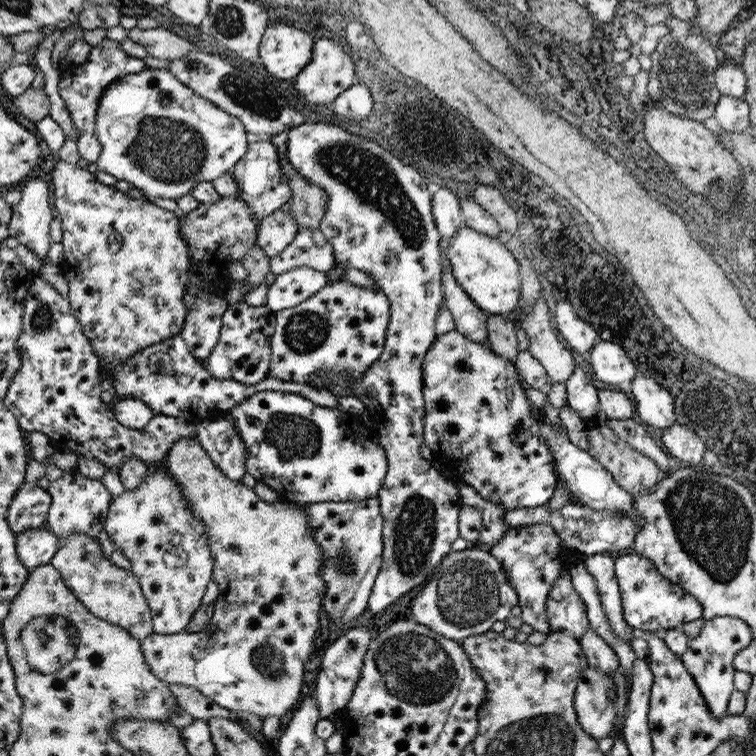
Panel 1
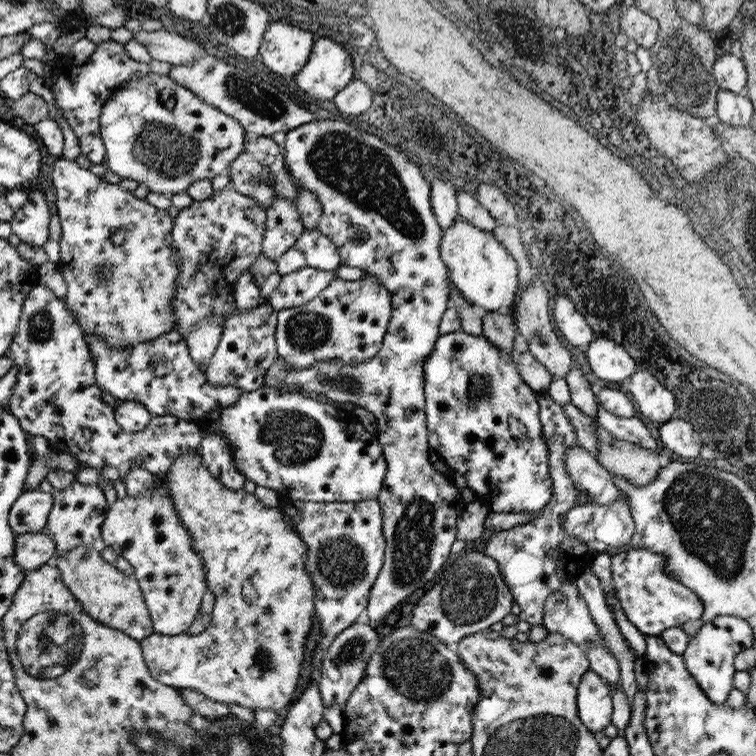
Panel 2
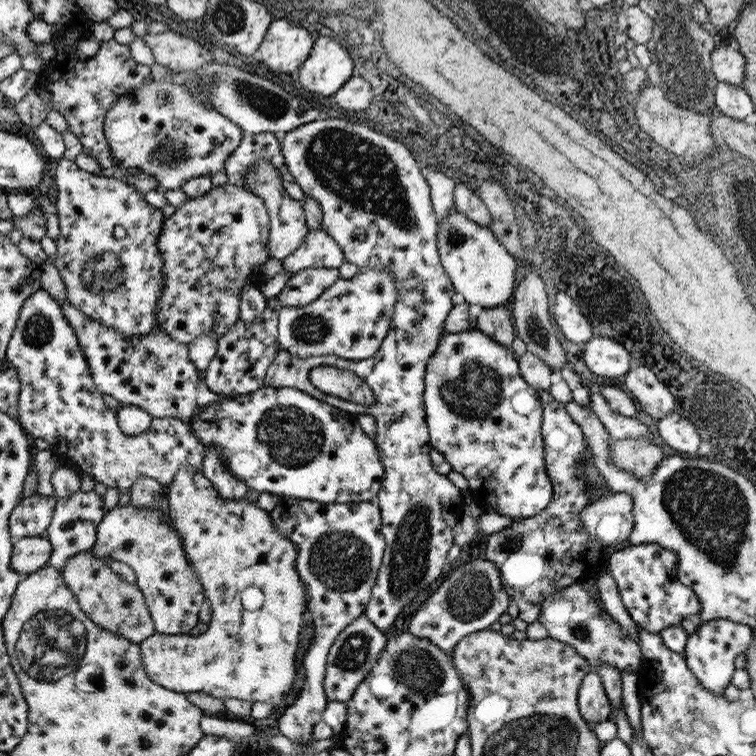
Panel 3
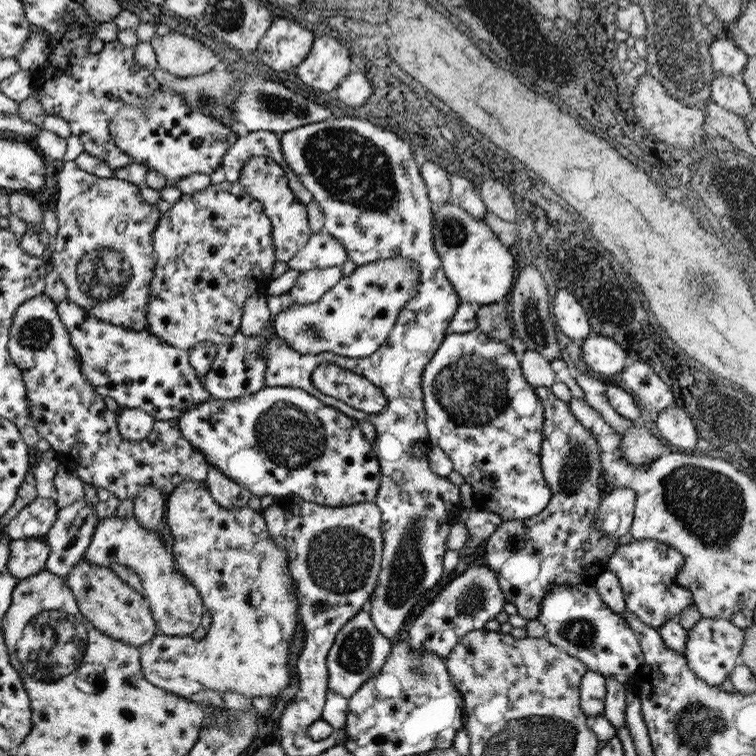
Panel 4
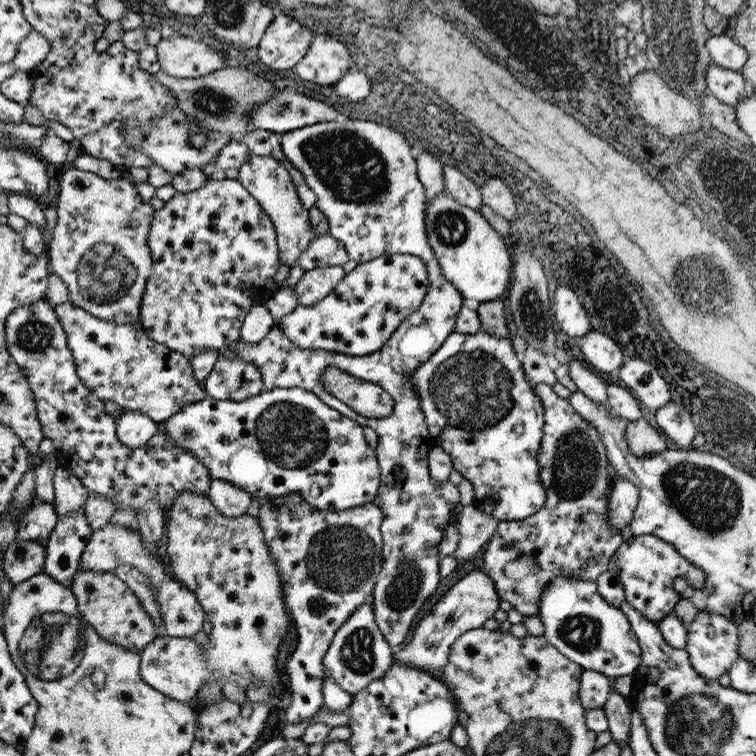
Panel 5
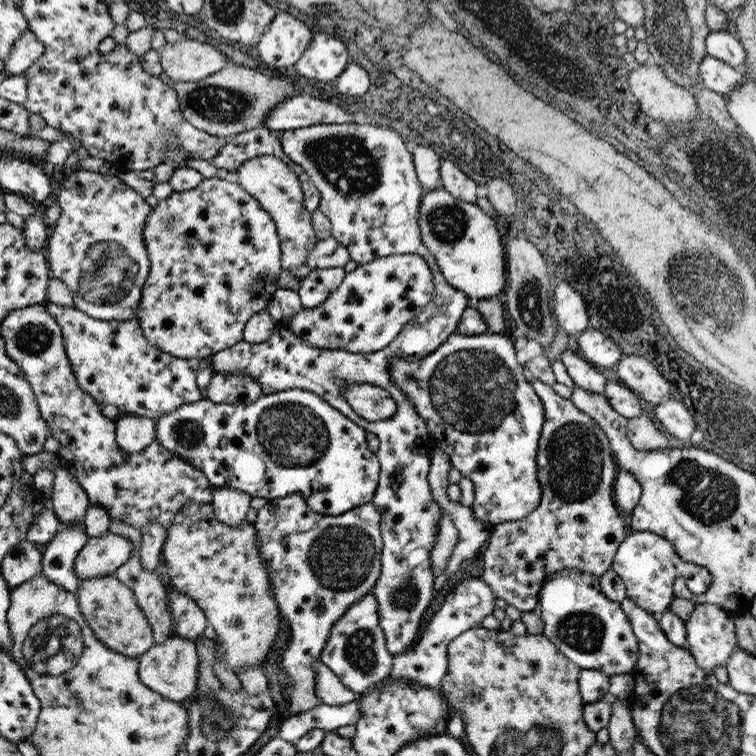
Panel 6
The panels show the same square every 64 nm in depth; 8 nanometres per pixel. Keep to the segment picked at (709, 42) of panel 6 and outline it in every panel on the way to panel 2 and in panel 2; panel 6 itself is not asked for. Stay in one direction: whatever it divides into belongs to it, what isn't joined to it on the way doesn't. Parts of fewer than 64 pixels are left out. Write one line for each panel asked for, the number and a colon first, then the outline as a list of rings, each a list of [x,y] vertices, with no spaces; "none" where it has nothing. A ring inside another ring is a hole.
2: [[[723,46],[721,56],[715,58],[713,74],[715,74],[715,80],[719,80],[719,86],[721,86],[723,90],[731,90],[731,92],[739,94],[739,92],[743,92],[745,86],[747,86],[745,62],[739,60],[737,56],[729,54],[727,46]]]
3: [[[719,42],[711,52],[711,70],[719,78],[719,82],[727,82],[733,86],[743,86],[745,78],[745,56],[735,52],[729,44]]]
4: [[[729,38],[727,40],[713,40],[709,46],[713,70],[717,74],[725,76],[741,76],[745,64],[747,64],[747,54],[735,46]]]
5: [[[725,34],[711,36],[711,40],[707,40],[705,46],[707,46],[709,54],[711,54],[711,62],[721,66],[721,68],[739,72],[743,68],[743,64],[747,62],[745,48],[735,44],[735,40],[725,36]]]

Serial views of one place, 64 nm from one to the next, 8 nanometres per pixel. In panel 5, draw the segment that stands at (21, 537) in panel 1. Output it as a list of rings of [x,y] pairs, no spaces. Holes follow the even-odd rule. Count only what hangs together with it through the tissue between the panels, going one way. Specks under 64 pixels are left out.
[[[15,540],[3,554],[3,572],[11,584],[21,584],[39,576],[45,568],[47,550],[43,542],[29,542],[29,540]]]

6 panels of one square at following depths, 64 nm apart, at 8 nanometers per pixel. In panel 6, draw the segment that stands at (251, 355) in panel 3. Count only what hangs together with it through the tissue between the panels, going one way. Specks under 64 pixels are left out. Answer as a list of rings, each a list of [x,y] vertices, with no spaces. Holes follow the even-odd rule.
[[[213,372],[211,384],[203,390],[203,398],[215,404],[251,404],[263,396],[261,384],[249,374]]]

